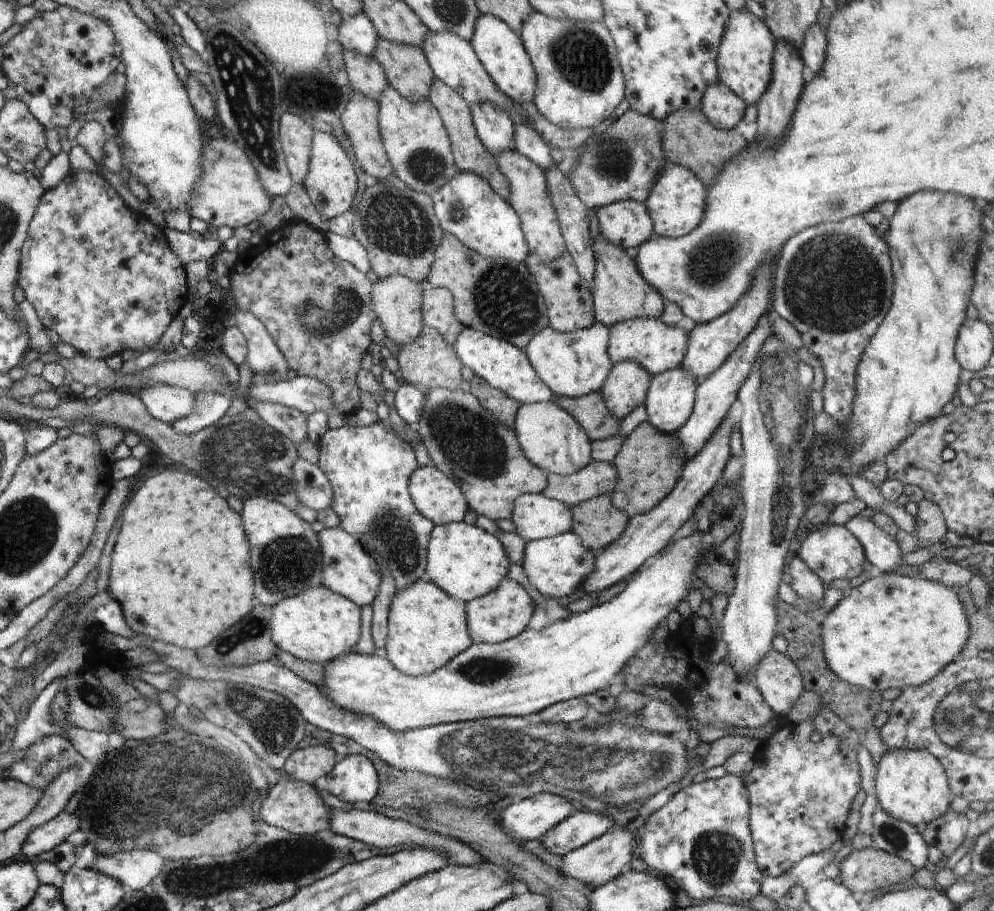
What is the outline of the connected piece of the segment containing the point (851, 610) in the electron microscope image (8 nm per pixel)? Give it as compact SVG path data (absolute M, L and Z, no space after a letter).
M872 573L862 580L862 584L849 591L830 612L820 626L822 652L828 668L851 685L867 688L871 691L883 691L888 688L922 686L934 678L944 666L948 666L960 655L966 640L970 624L955 587L946 588L944 584L924 580L920 576L892 573Z

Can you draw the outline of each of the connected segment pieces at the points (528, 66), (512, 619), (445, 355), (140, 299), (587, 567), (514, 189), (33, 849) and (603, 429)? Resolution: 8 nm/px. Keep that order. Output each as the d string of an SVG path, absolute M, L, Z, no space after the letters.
M480 14L476 18L476 26L474 26L474 34L470 42L482 66L504 94L515 102L533 100L536 73L517 31L512 30L503 20L492 14Z
M506 576L496 590L466 604L466 628L473 643L501 643L518 636L536 611L536 602L530 597L528 589Z
M424 325L422 332L416 336L412 344L395 348L394 353L399 364L400 380L412 386L423 387L427 390L438 388L456 390L463 380L460 372L463 364L456 356L453 345L447 343L435 328Z
M70 169L64 180L56 188L45 190L40 197L40 202L29 224L28 238L24 241L21 250L18 284L24 290L28 302L34 307L40 322L44 327L54 330L62 342L71 344L80 354L93 359L113 357L116 354L120 355L122 352L126 352L126 350L143 353L154 348L160 342L160 338L162 338L168 325L179 314L184 303L188 302L186 271L180 258L169 247L164 228L150 222L144 214L140 214L128 206L120 206L120 204L124 204L122 198L114 192L114 188L102 176L98 176L96 171L86 172Z
M570 530L552 538L525 542L521 566L531 586L536 588L544 598L560 599L582 588L584 580L594 570L594 560L596 560L594 551L584 548L580 536Z
M512 145L508 150L502 150L496 156L496 160L500 172L509 182L511 193L508 202L518 214L529 252L546 263L560 258L567 250L556 211L552 206L552 200L550 200L543 169L526 156L522 156Z
M66 810L57 814L48 824L32 830L22 845L24 856L37 856L50 852L55 846L62 844L66 837L79 829L80 820L74 812Z
M600 391L580 398L557 397L554 399L562 410L566 410L584 428L591 441L606 440L618 434L621 420L612 416Z

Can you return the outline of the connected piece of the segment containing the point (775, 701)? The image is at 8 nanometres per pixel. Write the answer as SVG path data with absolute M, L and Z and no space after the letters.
M770 650L753 671L756 686L778 718L785 718L804 691L798 666L785 653Z

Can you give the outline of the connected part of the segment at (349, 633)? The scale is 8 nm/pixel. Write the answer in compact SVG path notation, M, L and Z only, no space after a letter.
M324 585L304 590L298 596L284 598L269 609L271 637L279 650L300 660L322 663L346 654L360 638L362 609L344 595L328 590Z

